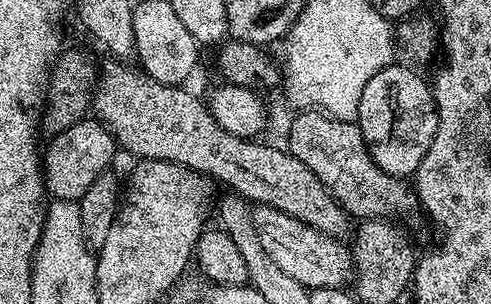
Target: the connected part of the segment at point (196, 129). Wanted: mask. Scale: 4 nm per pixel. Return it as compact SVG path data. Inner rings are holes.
M114 58L108 59L108 64L102 65L97 76L97 83L93 93L93 112L105 125L108 132L115 138L116 145L127 152L132 152L139 160L170 160L171 163L199 175L212 178L220 185L226 186L252 205L264 204L273 210L281 210L281 214L289 214L289 218L297 218L315 230L321 230L326 236L343 238L343 235L352 227L352 217L333 198L333 194L286 147L274 148L271 144L258 144L258 139L243 140L239 136L229 134L229 130L221 130L211 116L210 107L203 104L191 92L186 92L186 87L174 84L162 84L151 79L146 72L127 68L126 63Z

